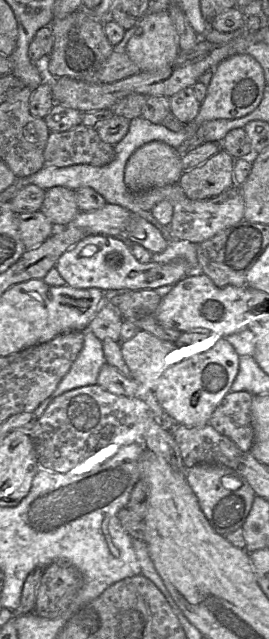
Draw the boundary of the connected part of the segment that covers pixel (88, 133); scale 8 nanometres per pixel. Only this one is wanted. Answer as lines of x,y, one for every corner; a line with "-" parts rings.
83,124
68,131
51,132
44,152
44,165
105,166
115,158
114,146
105,143
96,129

